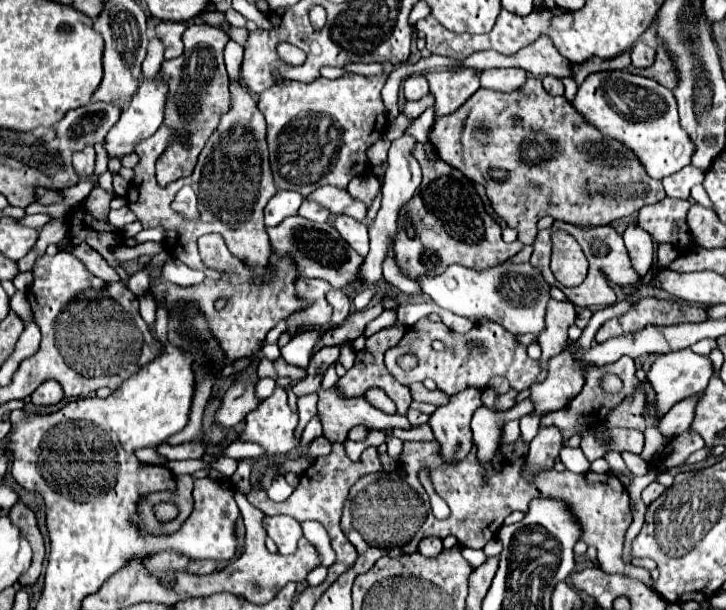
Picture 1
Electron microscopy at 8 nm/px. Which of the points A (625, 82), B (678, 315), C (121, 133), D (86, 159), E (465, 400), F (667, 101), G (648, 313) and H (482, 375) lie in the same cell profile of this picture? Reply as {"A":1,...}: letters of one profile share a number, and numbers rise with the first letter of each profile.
{"A":1,"B":2,"C":3,"D":4,"E":5,"F":1,"G":2,"H":6}

